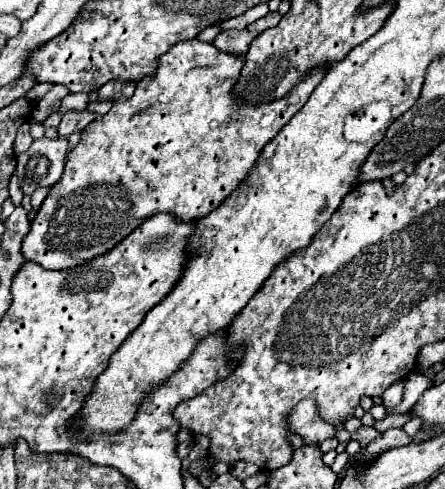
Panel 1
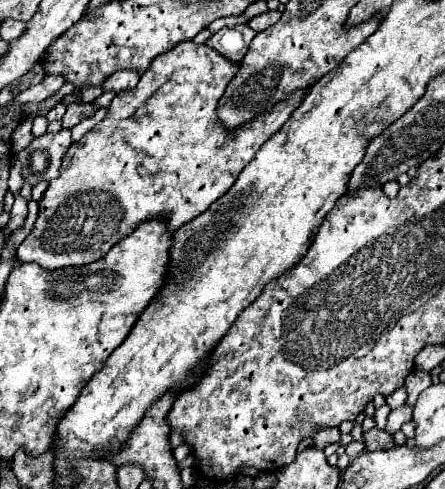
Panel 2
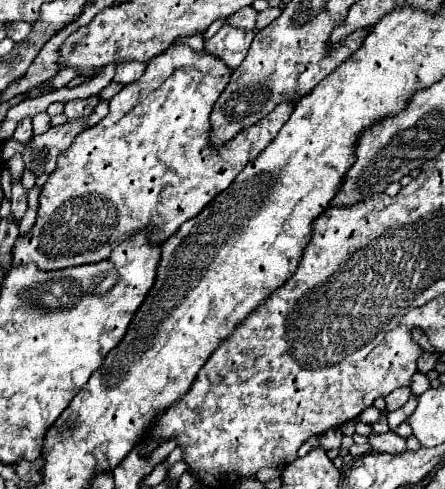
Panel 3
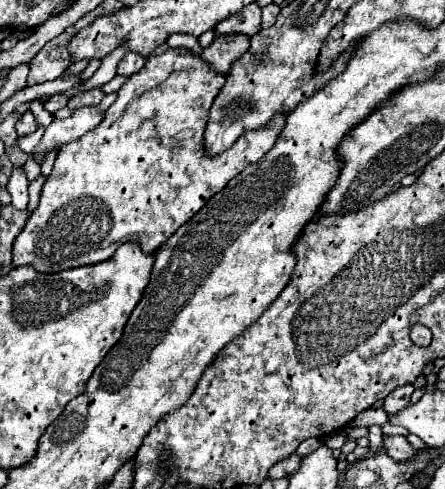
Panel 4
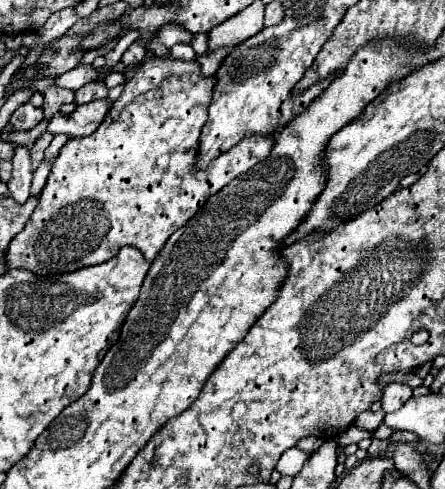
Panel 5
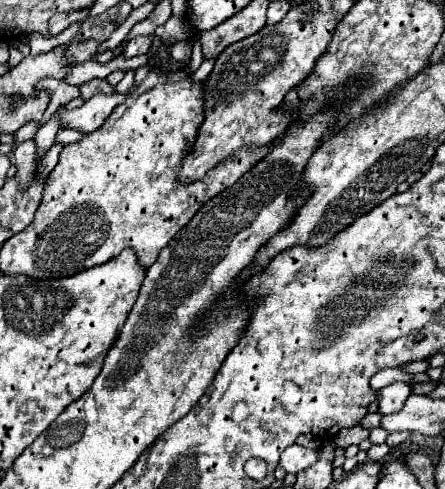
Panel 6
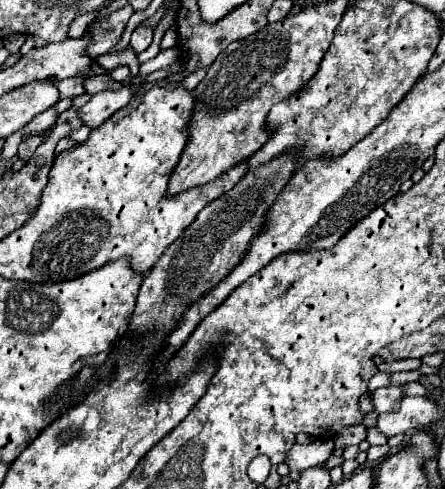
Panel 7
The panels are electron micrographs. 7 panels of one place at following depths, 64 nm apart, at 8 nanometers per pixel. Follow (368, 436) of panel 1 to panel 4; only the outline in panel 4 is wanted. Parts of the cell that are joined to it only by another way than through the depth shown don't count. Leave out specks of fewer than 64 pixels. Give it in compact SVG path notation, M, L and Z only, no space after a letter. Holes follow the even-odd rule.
M384 436L384 450L394 458L394 460L406 460L414 456L414 448L408 444L404 436Z

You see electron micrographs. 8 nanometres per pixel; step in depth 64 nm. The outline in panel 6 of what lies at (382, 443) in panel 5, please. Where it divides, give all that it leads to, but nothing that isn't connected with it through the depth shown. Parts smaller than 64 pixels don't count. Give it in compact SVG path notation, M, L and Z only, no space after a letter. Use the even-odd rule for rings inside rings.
M374 444L370 450L368 450L368 460L372 462L384 462L390 454L390 448L388 444Z

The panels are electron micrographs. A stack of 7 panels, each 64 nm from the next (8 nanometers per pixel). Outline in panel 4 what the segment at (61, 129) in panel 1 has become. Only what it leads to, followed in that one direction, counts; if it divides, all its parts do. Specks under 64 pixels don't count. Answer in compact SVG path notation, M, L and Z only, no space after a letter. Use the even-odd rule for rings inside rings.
M90 90L90 92L82 92L82 94L78 94L78 96L74 96L74 98L70 98L68 100L68 108L74 112L74 110L78 110L78 108L86 108L86 106L96 106L96 104L100 104L100 100L104 98L104 92L102 90Z

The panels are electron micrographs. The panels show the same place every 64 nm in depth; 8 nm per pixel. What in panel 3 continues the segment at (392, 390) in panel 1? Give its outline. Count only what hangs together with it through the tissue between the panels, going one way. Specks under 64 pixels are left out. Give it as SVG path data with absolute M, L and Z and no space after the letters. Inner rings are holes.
M398 388L396 392L386 396L386 406L388 406L390 412L398 410L398 408L402 408L408 402L408 398L410 398L410 388Z

